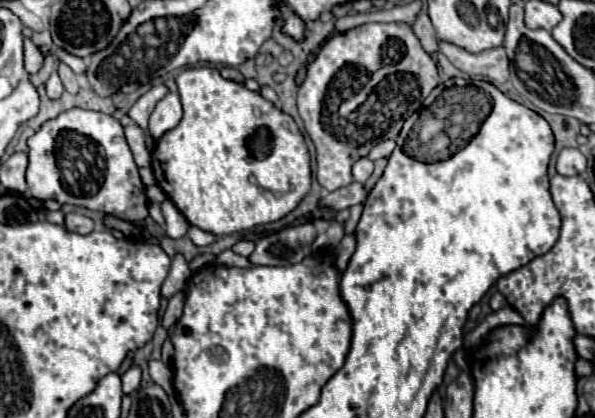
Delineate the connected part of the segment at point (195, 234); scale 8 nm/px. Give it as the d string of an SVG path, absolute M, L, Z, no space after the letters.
M192 225L189 227L187 235L197 246L207 246L217 240L217 237L214 235L204 232Z

